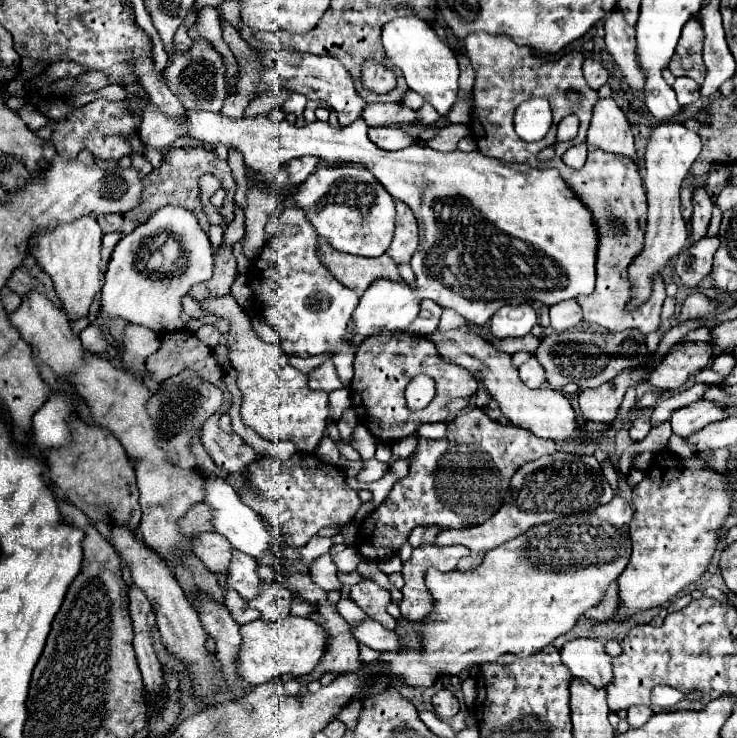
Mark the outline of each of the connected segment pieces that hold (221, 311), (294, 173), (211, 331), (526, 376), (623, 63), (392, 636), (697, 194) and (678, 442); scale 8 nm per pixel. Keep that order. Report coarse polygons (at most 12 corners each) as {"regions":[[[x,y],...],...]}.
{"regions":[[[231,295],[227,317],[241,417],[261,437],[315,453],[327,393],[265,343]],[[319,157],[289,161],[291,185],[305,181],[319,165]],[[213,324],[202,326],[195,335],[211,348],[221,336]],[[535,357],[523,363],[521,381],[531,389],[545,383],[545,369]],[[619,11],[605,21],[605,47],[643,101],[643,71],[635,57],[635,27]],[[367,617],[351,633],[359,643],[381,653],[397,653],[403,639]],[[703,185],[693,189],[691,239],[705,237],[713,201]],[[671,435],[668,446],[680,457],[695,456],[686,440]]]}

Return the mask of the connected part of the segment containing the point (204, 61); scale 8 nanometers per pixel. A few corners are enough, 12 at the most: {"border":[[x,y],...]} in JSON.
{"border":[[207,39],[173,49],[163,71],[185,109],[219,113],[221,55]]}

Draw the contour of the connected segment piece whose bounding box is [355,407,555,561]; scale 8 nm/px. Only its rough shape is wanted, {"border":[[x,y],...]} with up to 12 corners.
{"border":[[463,409],[363,521],[363,557],[481,525],[553,441]]}

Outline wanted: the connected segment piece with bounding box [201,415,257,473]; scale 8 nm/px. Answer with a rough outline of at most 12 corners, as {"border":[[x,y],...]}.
{"border":[[203,425],[201,443],[225,473],[241,473],[257,455],[239,435]]}

